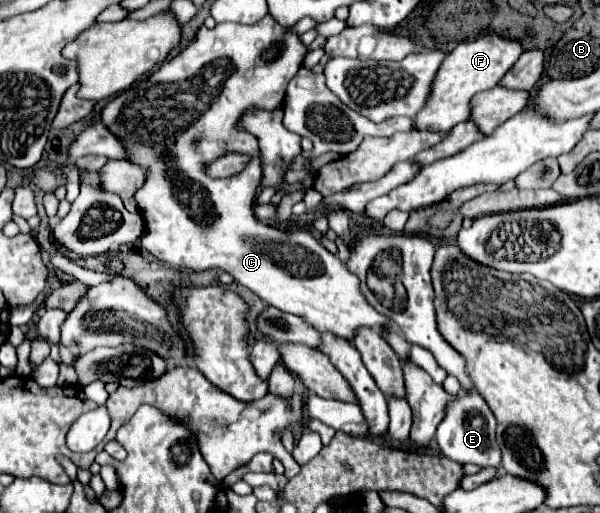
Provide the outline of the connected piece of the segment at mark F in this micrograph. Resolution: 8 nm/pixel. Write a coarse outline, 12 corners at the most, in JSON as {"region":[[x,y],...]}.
{"region":[[496,34],[460,42],[434,76],[414,130],[448,132],[494,88],[522,46]]}

